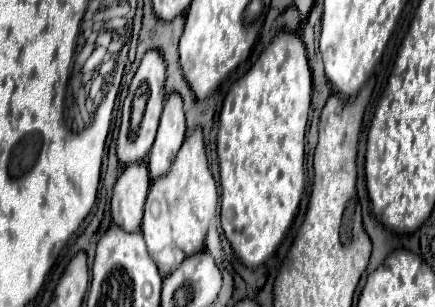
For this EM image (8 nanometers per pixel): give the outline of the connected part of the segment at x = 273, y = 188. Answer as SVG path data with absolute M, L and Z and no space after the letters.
M280 32L260 54L244 78L236 80L224 98L216 138L222 184L222 230L246 266L264 264L286 236L306 188L304 136L312 100L312 74L306 50L296 34Z

